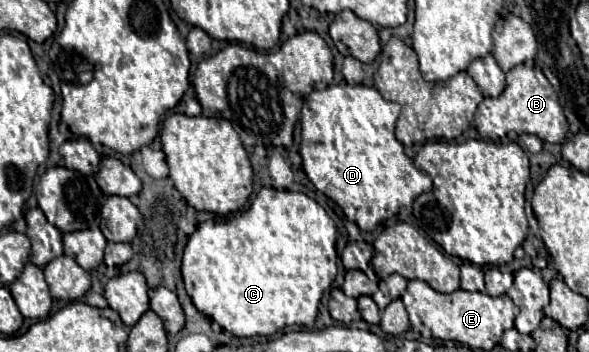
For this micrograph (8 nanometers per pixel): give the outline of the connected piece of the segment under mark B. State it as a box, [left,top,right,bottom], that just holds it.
[475,64,569,144]

